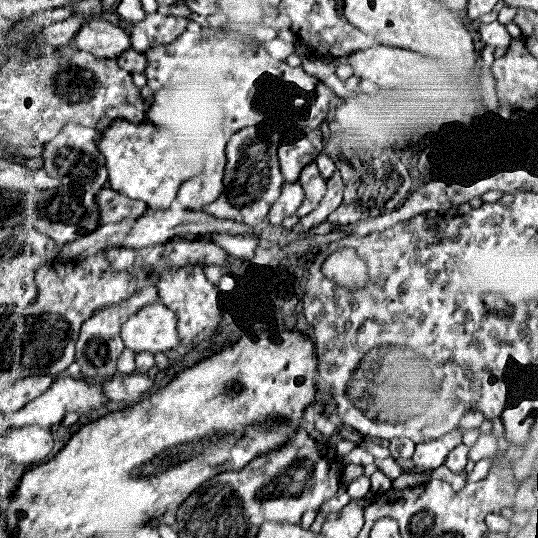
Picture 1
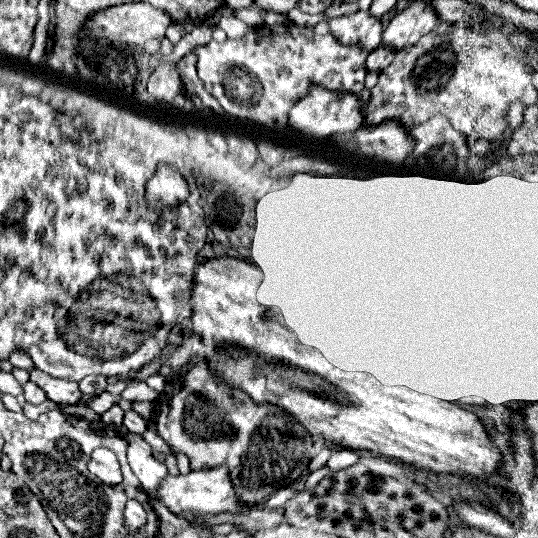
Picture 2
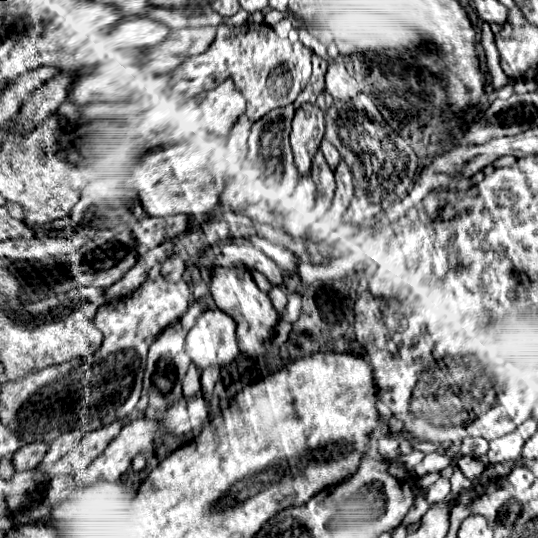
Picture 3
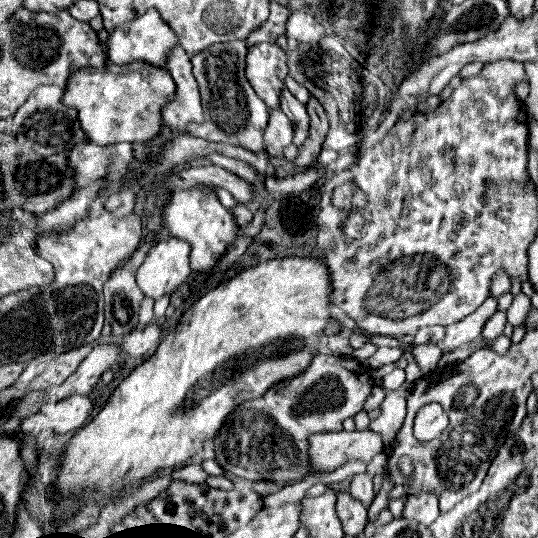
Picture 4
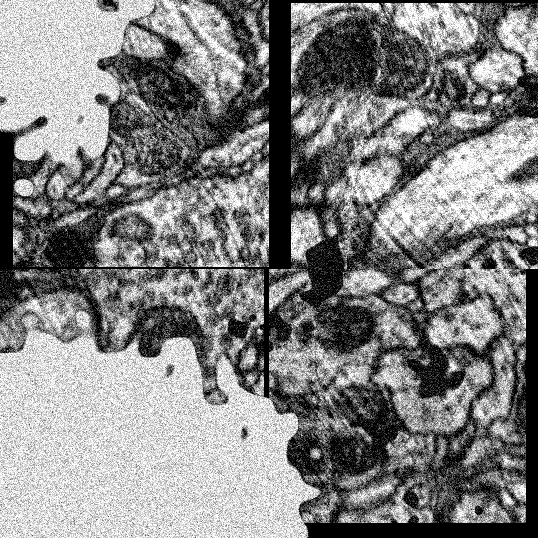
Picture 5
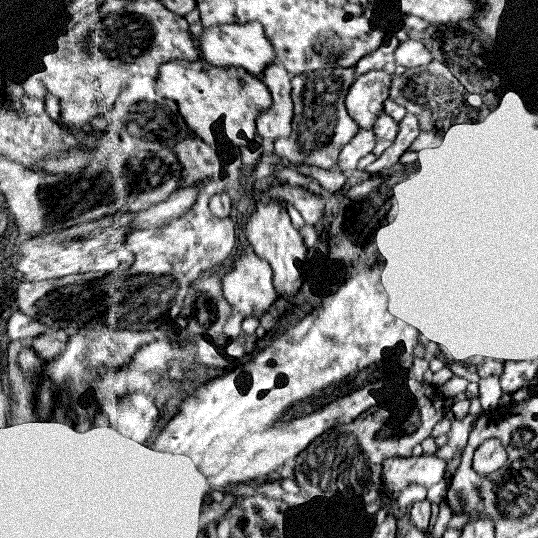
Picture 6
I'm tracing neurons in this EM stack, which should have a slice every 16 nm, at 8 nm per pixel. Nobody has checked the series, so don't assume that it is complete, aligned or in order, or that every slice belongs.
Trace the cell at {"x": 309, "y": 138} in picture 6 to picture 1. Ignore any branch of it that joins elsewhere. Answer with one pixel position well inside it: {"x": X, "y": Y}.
{"x": 253, "y": 183}

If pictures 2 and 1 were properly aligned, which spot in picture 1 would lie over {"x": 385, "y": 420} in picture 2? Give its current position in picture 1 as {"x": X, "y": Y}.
{"x": 107, "y": 491}

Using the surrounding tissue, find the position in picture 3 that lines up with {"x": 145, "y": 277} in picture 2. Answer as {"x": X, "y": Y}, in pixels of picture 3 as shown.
{"x": 419, "y": 365}

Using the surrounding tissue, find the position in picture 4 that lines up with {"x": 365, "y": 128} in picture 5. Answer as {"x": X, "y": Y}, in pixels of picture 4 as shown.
{"x": 55, "y": 380}

